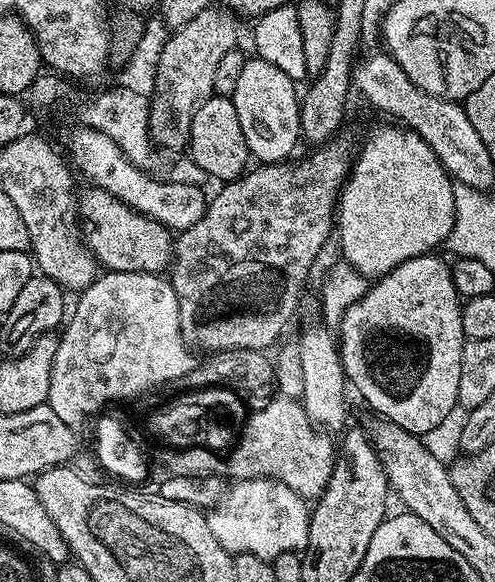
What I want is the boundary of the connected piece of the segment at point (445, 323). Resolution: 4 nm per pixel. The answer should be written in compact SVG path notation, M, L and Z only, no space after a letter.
M427 253L424 257L414 257L405 263L398 265L393 271L385 274L384 277L378 278L368 288L366 294L353 303L348 310L345 311L344 318L341 319L341 325L337 329L337 344L339 347L339 358L343 364L344 378L367 399L367 405L371 409L376 409L378 416L385 420L392 421L398 427L403 427L405 431L409 431L418 435L426 435L431 433L454 409L459 405L459 396L457 395L457 386L461 383L461 351L463 350L463 342L465 340L462 331L462 309L464 302L459 296L457 287L453 287L453 275L451 274L451 266L445 260L442 261L439 255L435 253Z

